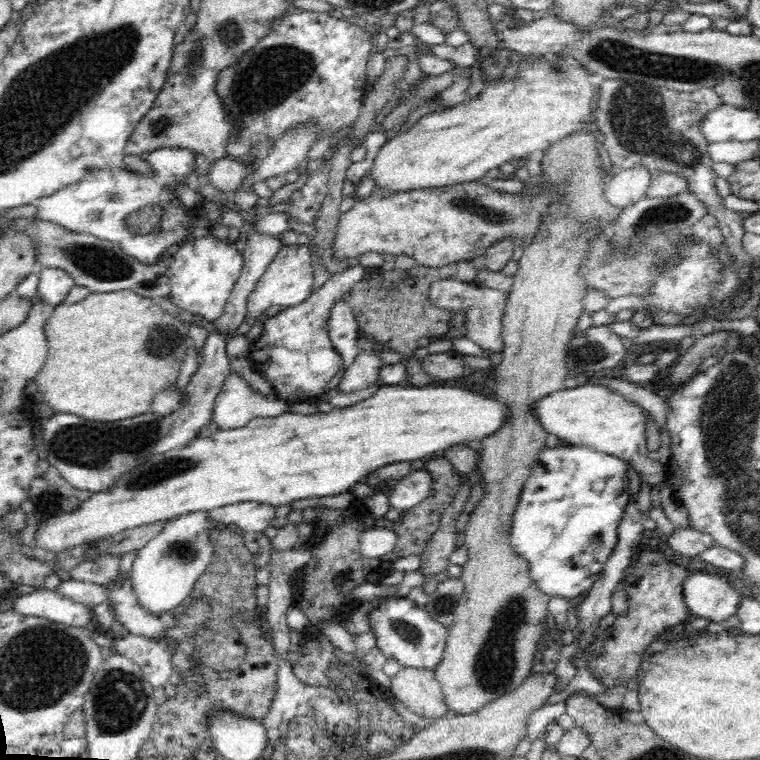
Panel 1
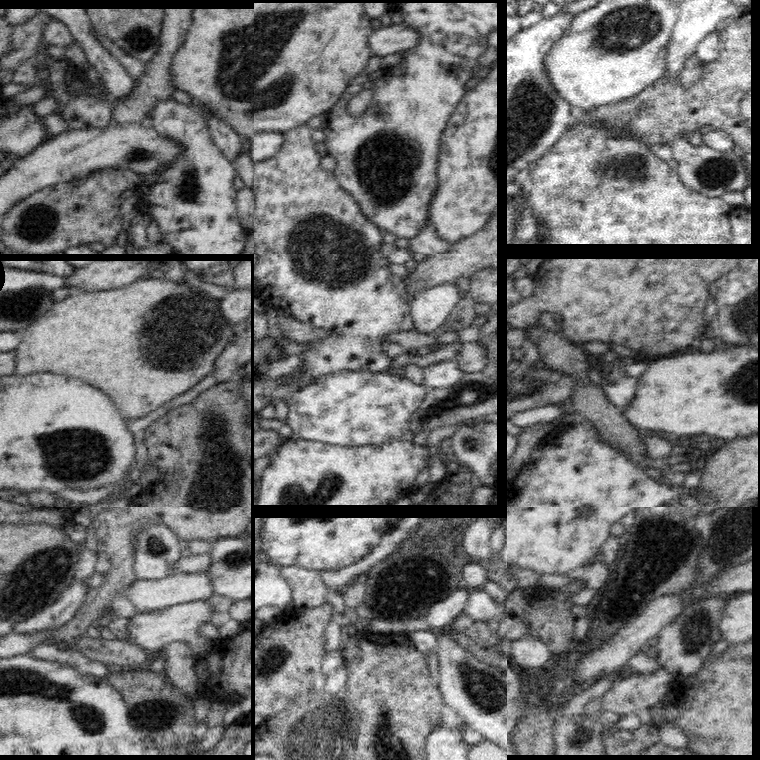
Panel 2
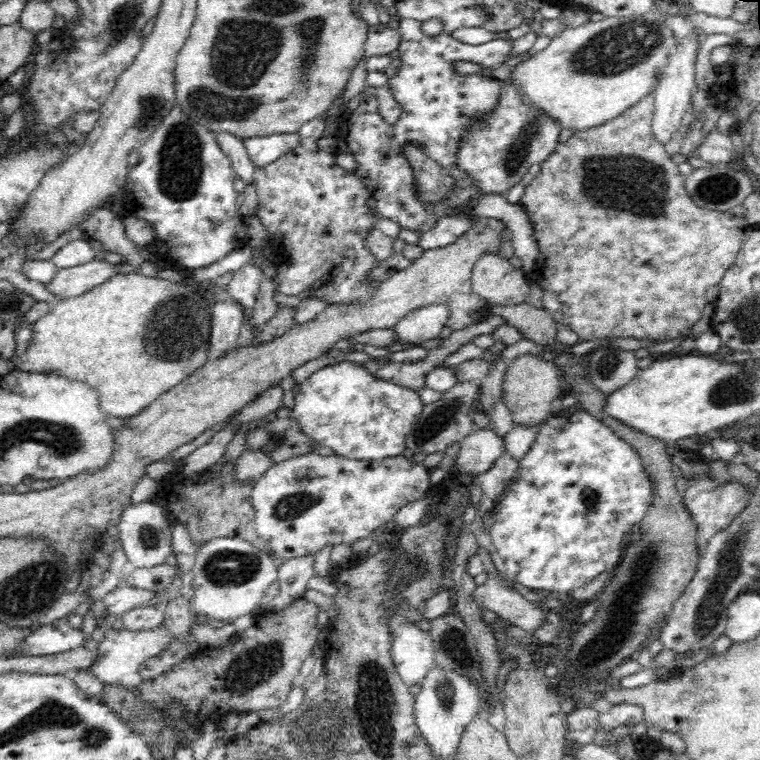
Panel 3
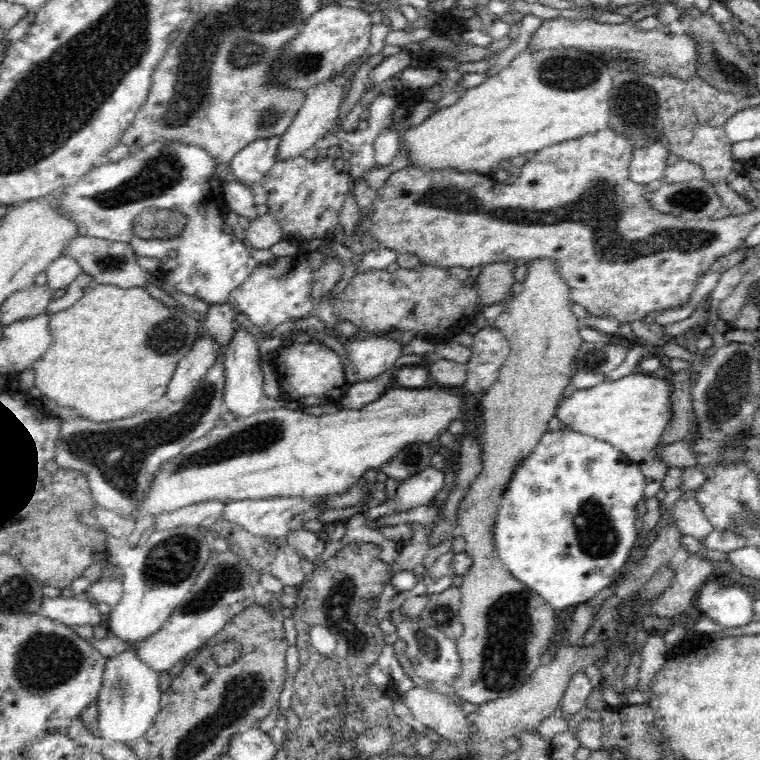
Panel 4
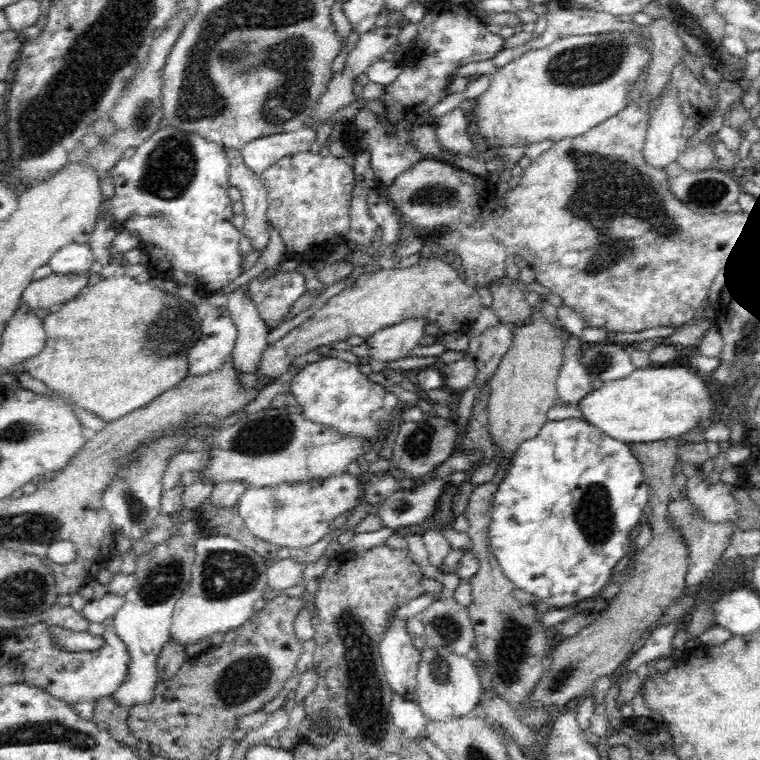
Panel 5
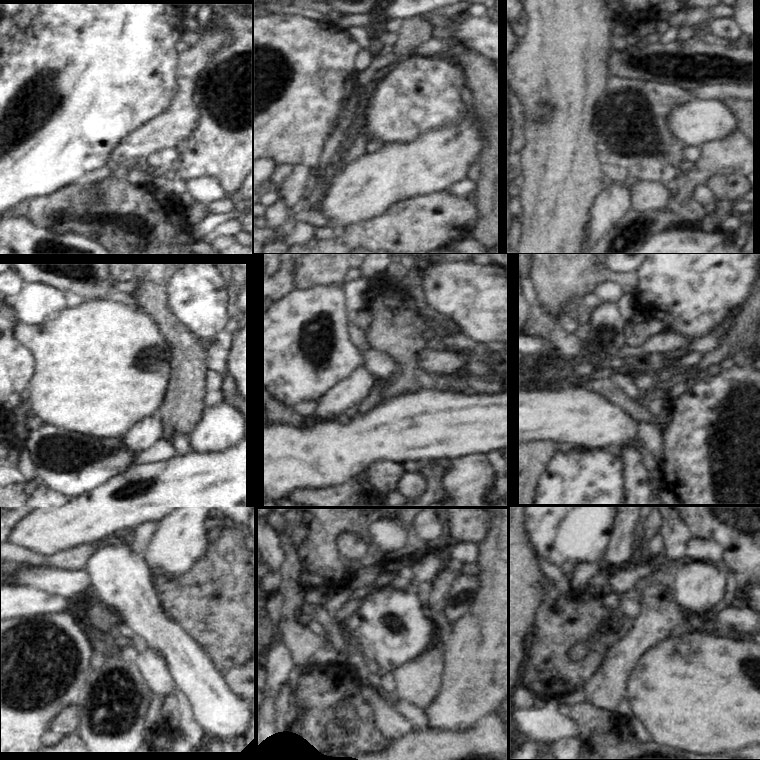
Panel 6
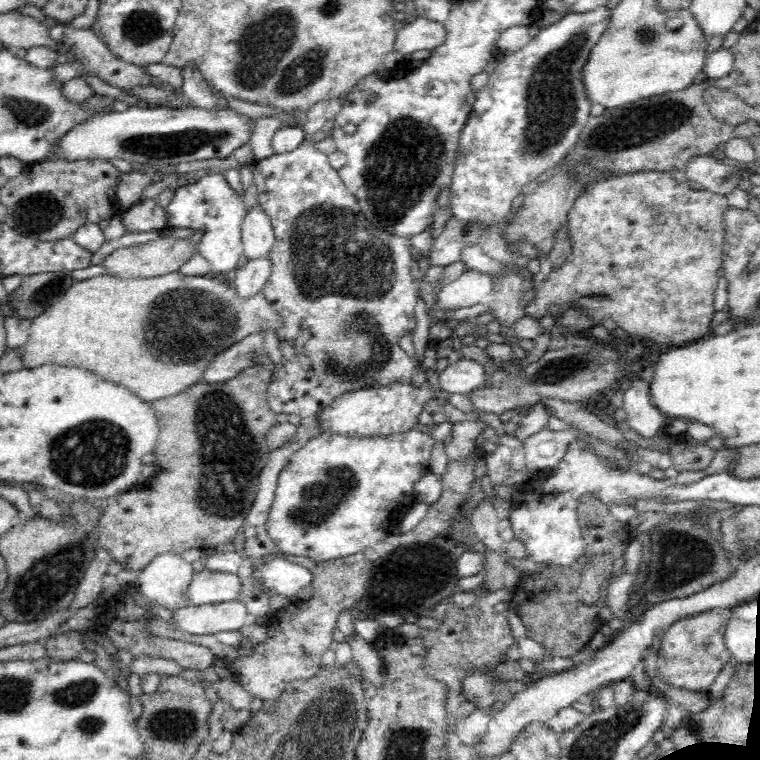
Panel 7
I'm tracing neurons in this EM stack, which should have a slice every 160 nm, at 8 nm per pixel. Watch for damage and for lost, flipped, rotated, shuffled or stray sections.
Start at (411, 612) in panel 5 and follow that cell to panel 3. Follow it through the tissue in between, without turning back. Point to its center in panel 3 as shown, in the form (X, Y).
(412, 653)

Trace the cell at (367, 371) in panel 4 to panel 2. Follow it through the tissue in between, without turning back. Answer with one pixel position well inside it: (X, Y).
(429, 310)

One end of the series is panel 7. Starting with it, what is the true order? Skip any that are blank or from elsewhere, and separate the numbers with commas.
7, 2, 3, 5, 4, 1, 6

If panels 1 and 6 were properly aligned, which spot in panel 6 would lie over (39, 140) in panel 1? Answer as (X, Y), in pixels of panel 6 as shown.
(37, 143)

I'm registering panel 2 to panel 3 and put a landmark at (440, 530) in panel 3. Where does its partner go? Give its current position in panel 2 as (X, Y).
(441, 540)

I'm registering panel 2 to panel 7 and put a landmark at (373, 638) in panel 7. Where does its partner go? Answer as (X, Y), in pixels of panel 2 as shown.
(374, 648)

